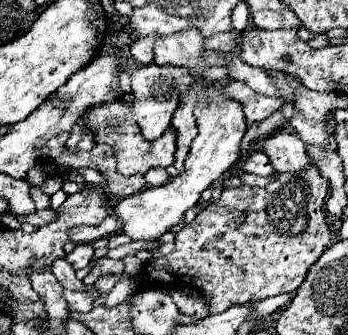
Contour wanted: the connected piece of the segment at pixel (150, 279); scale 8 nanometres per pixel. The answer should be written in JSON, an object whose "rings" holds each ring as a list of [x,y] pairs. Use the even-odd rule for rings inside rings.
{"rings":[[[312,163],[302,173],[274,173],[266,187],[242,185],[236,189],[224,189],[218,201],[202,209],[192,223],[176,233],[176,249],[170,255],[144,267],[146,287],[158,287],[158,281],[164,287],[196,287],[210,297],[210,313],[222,313],[226,307],[238,303],[244,305],[282,293],[294,293],[302,285],[310,265],[318,261],[330,243],[330,229],[324,221],[322,209],[328,193],[330,181],[322,177]],[[238,213],[246,213],[242,225],[236,225]]]}

